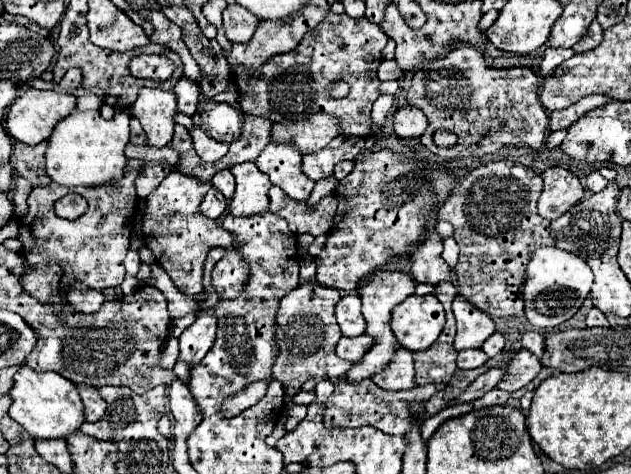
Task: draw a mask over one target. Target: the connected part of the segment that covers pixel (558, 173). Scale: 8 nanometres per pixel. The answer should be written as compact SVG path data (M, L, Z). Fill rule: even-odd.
M548 167L542 173L544 189L538 199L538 211L544 219L552 221L566 213L576 201L584 197L584 187L578 175L564 167Z

